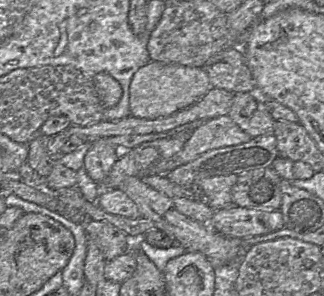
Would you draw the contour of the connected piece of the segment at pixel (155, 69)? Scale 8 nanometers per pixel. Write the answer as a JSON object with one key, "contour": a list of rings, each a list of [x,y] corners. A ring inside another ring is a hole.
{"contour":[[[151,61],[132,77],[129,87],[130,115],[149,120],[167,117],[197,102],[210,88],[203,68]]]}

